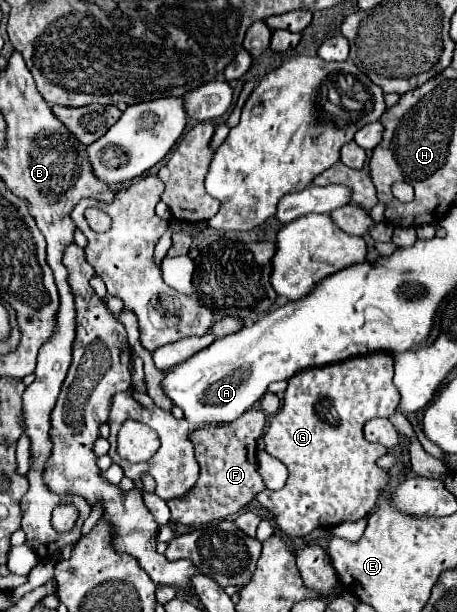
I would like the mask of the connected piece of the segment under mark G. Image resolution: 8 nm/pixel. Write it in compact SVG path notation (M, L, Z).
M369 353L339 363L309 367L297 371L287 381L281 409L273 415L267 433L263 435L265 449L269 455L277 457L289 469L289 479L279 491L263 489L257 501L267 509L277 527L291 537L305 537L317 527L333 529L343 521L365 519L377 505L381 489L389 483L383 469L377 467L377 459L387 453L387 447L369 443L363 437L363 425L381 415L393 415L399 405L399 391L393 385L393 355L389 353Z

